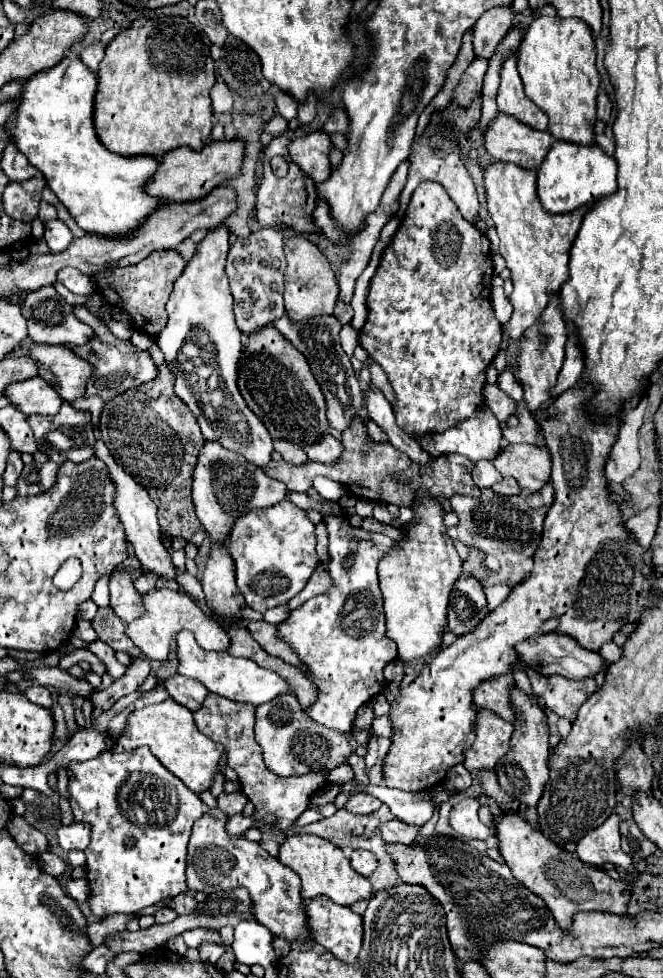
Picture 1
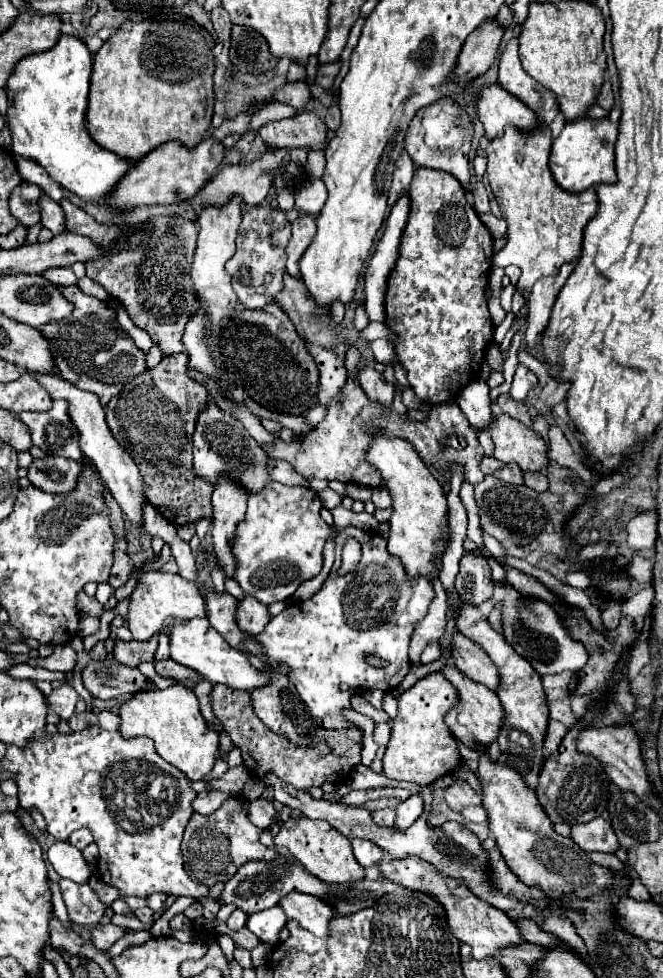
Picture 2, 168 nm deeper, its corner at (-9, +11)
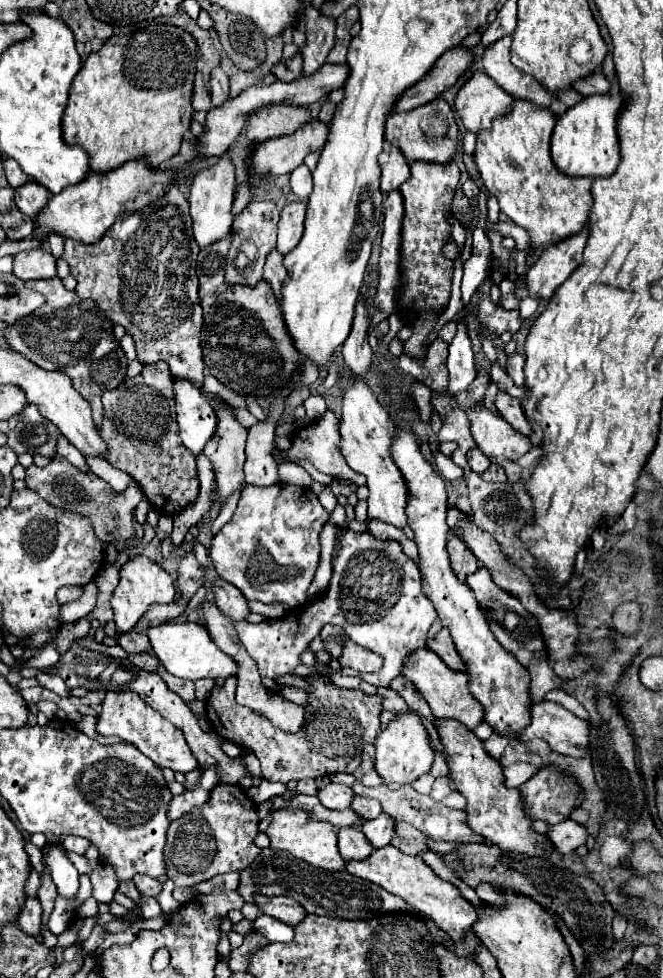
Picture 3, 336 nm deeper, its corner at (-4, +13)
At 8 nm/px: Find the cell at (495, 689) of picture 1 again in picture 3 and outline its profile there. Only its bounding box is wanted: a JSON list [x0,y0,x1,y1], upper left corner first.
[427,627,467,671]

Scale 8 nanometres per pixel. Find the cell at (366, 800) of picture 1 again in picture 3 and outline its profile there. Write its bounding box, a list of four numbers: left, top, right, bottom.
[319,783,355,811]

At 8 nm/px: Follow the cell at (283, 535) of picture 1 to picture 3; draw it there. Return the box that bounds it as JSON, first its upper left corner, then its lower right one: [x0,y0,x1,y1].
[211,485,329,607]

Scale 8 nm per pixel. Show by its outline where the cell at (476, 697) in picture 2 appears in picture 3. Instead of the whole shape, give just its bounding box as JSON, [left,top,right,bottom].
[403,649,485,731]

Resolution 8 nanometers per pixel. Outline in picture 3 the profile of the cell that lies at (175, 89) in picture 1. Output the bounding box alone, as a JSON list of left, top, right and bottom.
[65,25,197,171]

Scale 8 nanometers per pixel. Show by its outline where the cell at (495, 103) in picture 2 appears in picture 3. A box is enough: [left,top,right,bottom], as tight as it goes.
[455,71,513,133]

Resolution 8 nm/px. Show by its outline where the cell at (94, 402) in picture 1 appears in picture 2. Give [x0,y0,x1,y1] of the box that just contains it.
[34,373,146,529]

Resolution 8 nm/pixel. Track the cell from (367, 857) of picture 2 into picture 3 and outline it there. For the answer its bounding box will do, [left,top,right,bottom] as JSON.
[339,827,373,861]

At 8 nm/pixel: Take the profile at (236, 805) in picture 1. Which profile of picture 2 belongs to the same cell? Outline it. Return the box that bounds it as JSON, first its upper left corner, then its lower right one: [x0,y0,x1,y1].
[192,791,232,815]

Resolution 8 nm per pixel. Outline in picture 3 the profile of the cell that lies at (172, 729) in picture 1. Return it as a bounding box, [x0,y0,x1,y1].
[97,691,199,773]

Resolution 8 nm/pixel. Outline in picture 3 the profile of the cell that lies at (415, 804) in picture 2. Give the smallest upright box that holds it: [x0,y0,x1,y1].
[361,813,395,849]

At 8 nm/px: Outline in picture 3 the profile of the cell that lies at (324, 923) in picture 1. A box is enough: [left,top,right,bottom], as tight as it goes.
[257,895,307,927]

